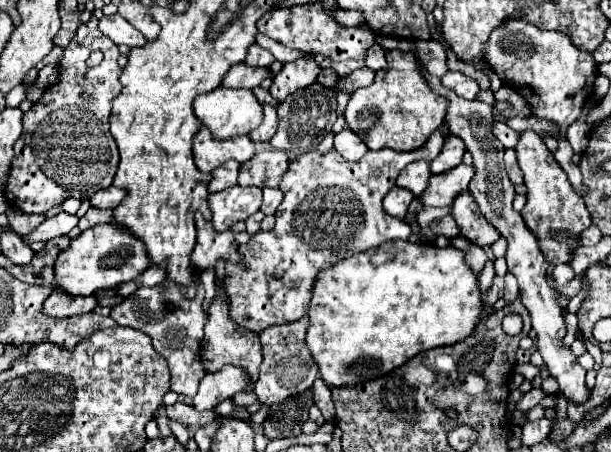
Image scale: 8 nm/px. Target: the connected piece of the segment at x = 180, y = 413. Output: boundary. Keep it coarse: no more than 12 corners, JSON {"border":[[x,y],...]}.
{"border":[[184,402],[166,407],[170,419],[202,427],[216,419],[214,411],[194,411]]}

